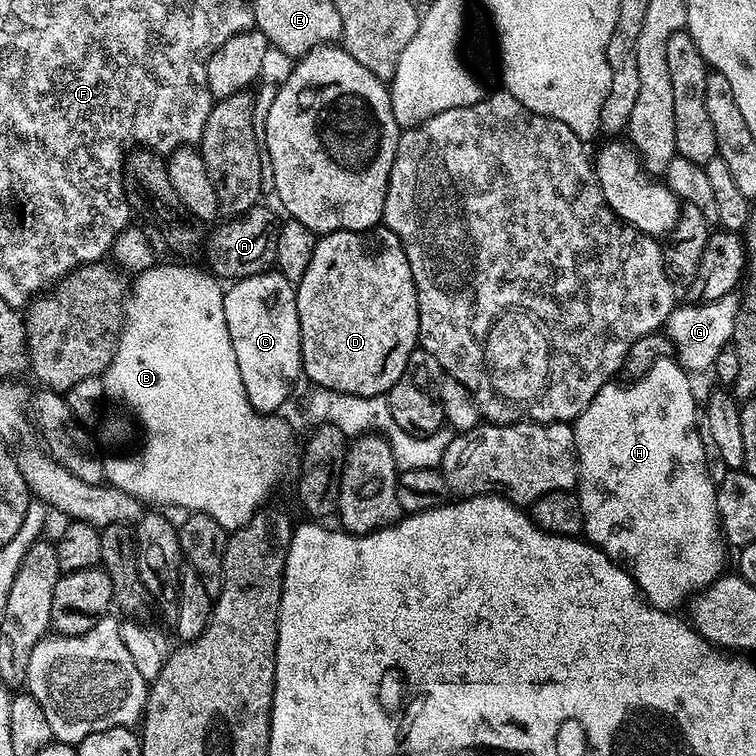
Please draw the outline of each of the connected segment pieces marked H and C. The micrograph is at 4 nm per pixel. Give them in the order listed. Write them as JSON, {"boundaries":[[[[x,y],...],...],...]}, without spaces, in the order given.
{"boundaries":[[[[675,359],[658,360],[654,366],[640,380],[628,383],[609,382],[594,394],[590,406],[582,410],[582,414],[576,417],[572,433],[576,443],[576,475],[578,477],[578,495],[582,514],[584,515],[584,531],[588,543],[600,548],[611,558],[612,563],[619,564],[625,572],[631,576],[636,583],[639,595],[654,608],[661,610],[676,610],[676,607],[685,600],[691,601],[693,597],[704,591],[718,579],[725,571],[724,568],[724,530],[720,527],[720,515],[716,509],[716,485],[717,481],[712,480],[708,473],[709,453],[702,446],[700,428],[698,427],[698,400],[692,393],[693,377],[685,372],[684,367],[676,363]]],[[[275,270],[260,272],[257,276],[241,276],[229,283],[224,294],[226,330],[230,330],[230,342],[234,342],[234,358],[238,358],[238,370],[242,373],[242,386],[246,386],[248,401],[256,412],[276,414],[288,400],[296,379],[301,379],[300,327],[296,289],[282,273]]]]}

